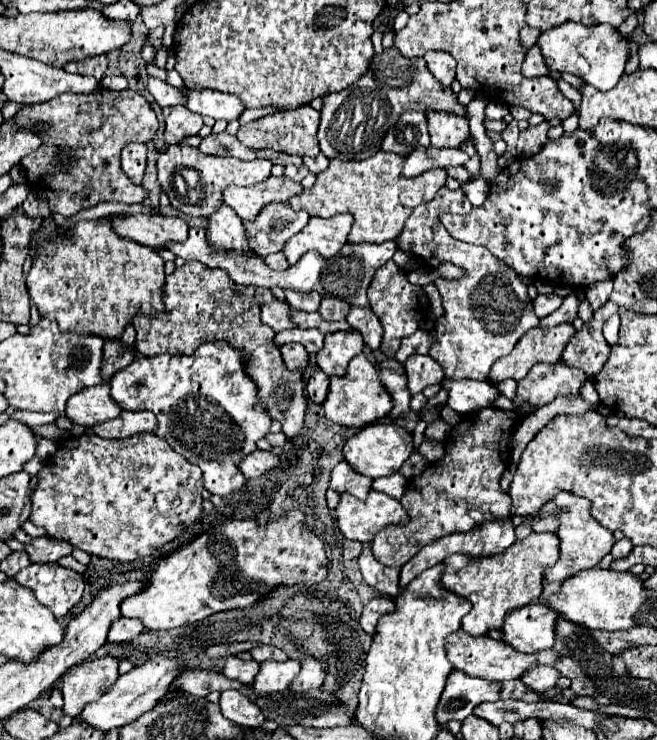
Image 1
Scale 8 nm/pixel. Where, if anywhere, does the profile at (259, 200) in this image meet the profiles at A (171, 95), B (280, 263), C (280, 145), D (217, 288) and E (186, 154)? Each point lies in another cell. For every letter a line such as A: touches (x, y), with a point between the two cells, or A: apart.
A: apart
B: apart
C: apart
D: apart
E: touches (241, 186)

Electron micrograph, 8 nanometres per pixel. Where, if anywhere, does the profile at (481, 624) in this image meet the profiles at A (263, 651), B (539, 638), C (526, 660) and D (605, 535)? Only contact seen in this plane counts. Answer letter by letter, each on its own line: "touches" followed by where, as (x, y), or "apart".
A: apart
B: touches (516, 609)
C: touches (471, 634)
D: touches (557, 558)

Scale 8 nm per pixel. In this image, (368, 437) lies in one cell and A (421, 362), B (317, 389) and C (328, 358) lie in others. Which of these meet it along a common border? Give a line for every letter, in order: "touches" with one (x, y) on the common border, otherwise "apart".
A: apart
B: apart
C: apart

